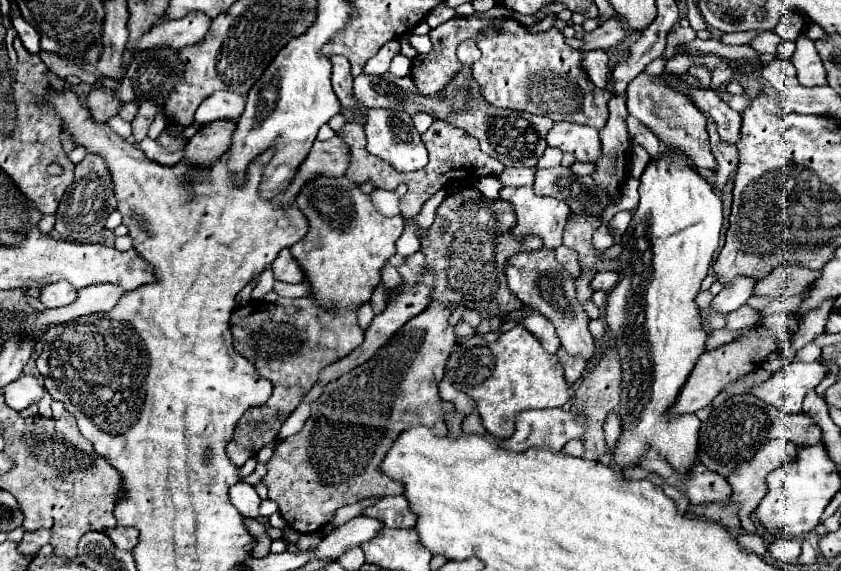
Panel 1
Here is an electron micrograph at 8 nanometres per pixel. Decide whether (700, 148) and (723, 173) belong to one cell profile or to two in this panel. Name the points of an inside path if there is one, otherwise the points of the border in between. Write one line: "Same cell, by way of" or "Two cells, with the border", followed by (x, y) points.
Two cells, with the border (708, 124), (707, 132), (709, 135), (709, 142), (711, 145), (712, 153), (714, 154), (715, 160), (717, 161), (717, 169), (713, 174)

